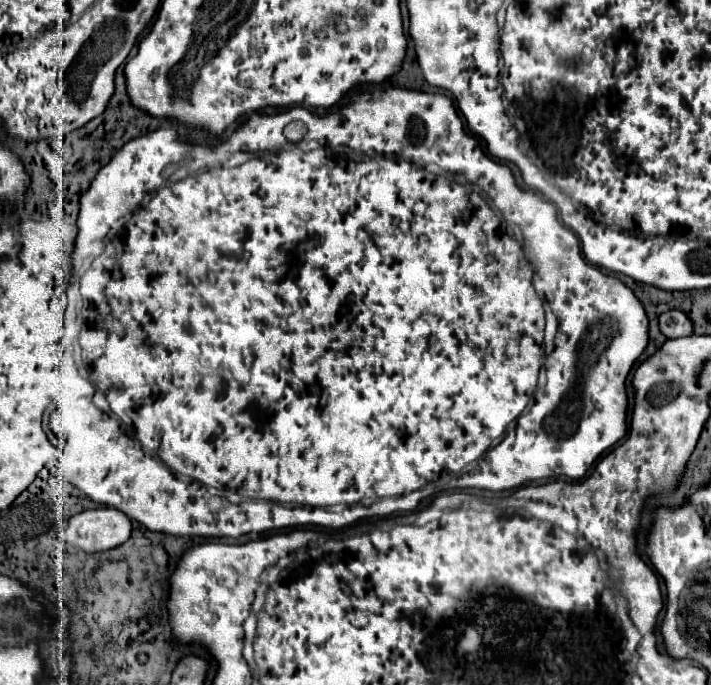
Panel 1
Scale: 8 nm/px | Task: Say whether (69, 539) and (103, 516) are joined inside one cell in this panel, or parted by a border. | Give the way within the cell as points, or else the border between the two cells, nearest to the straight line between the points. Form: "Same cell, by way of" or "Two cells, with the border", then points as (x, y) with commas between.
Same cell, by way of (77, 522), (84, 520), (99, 525)

